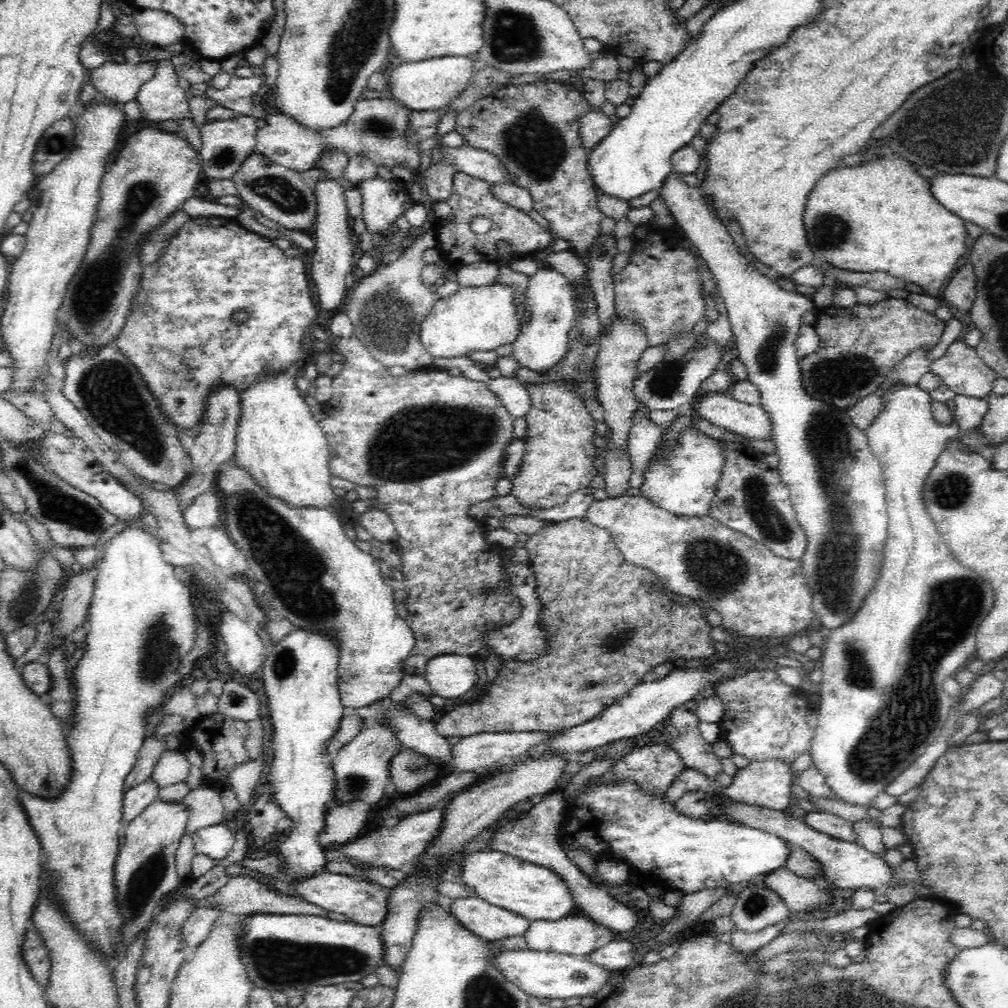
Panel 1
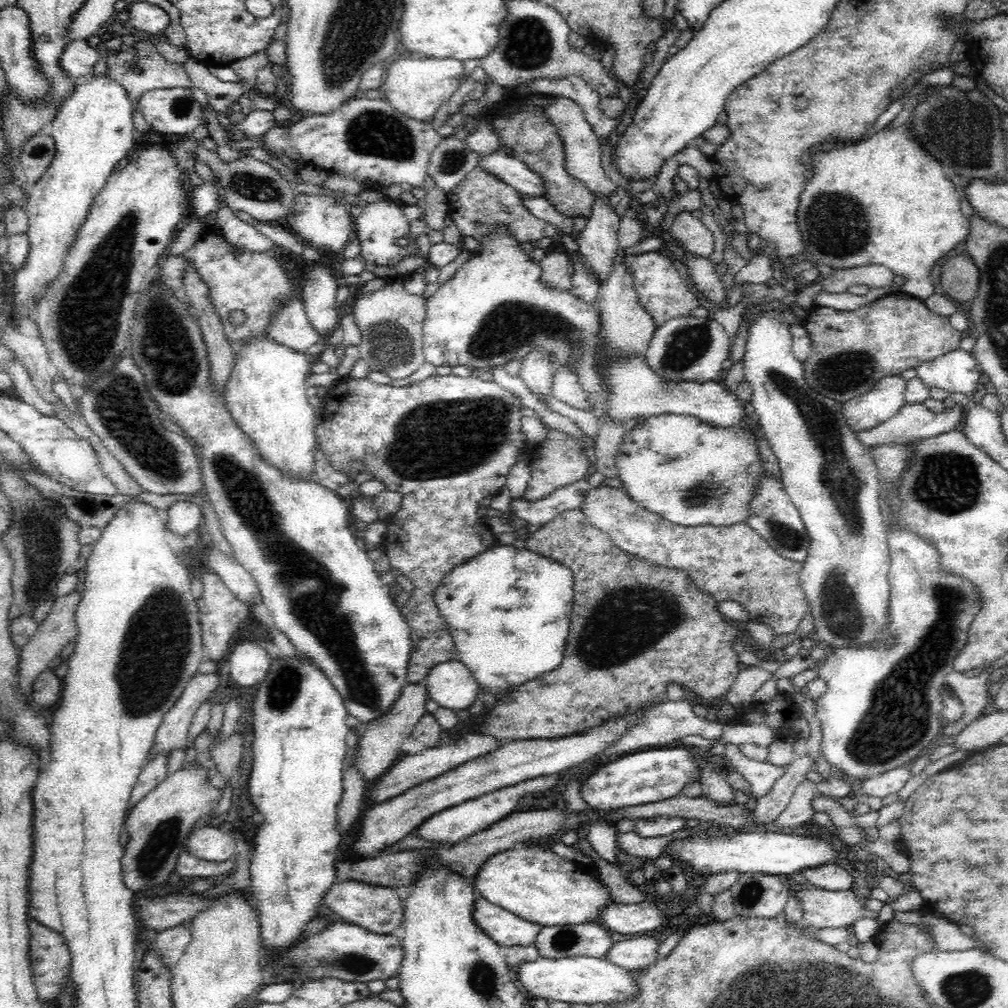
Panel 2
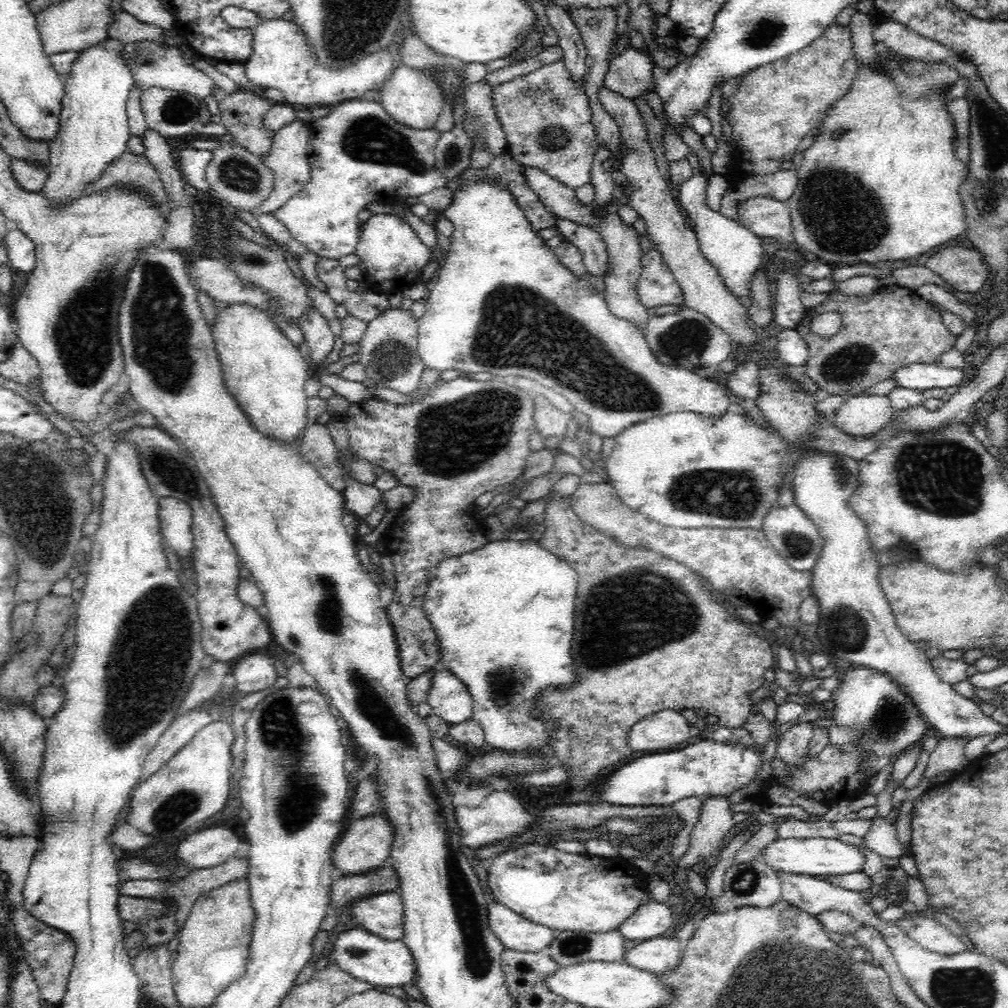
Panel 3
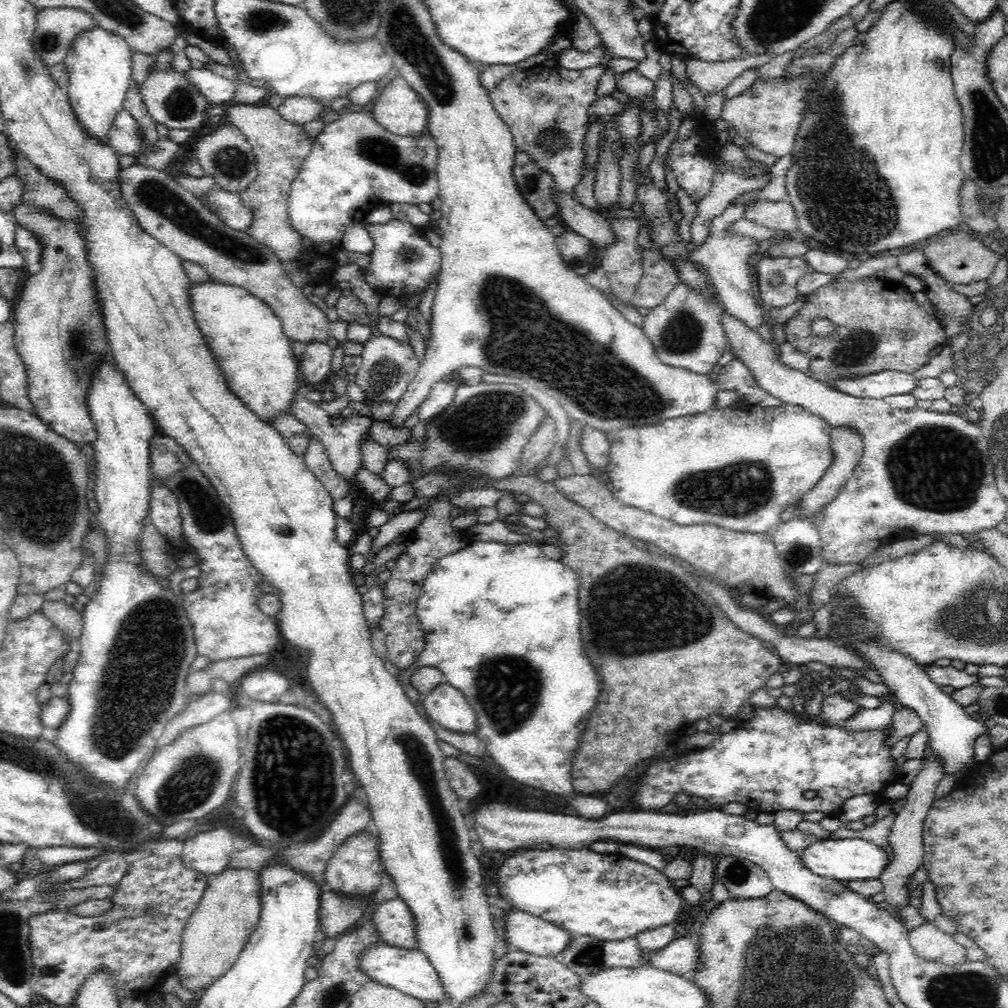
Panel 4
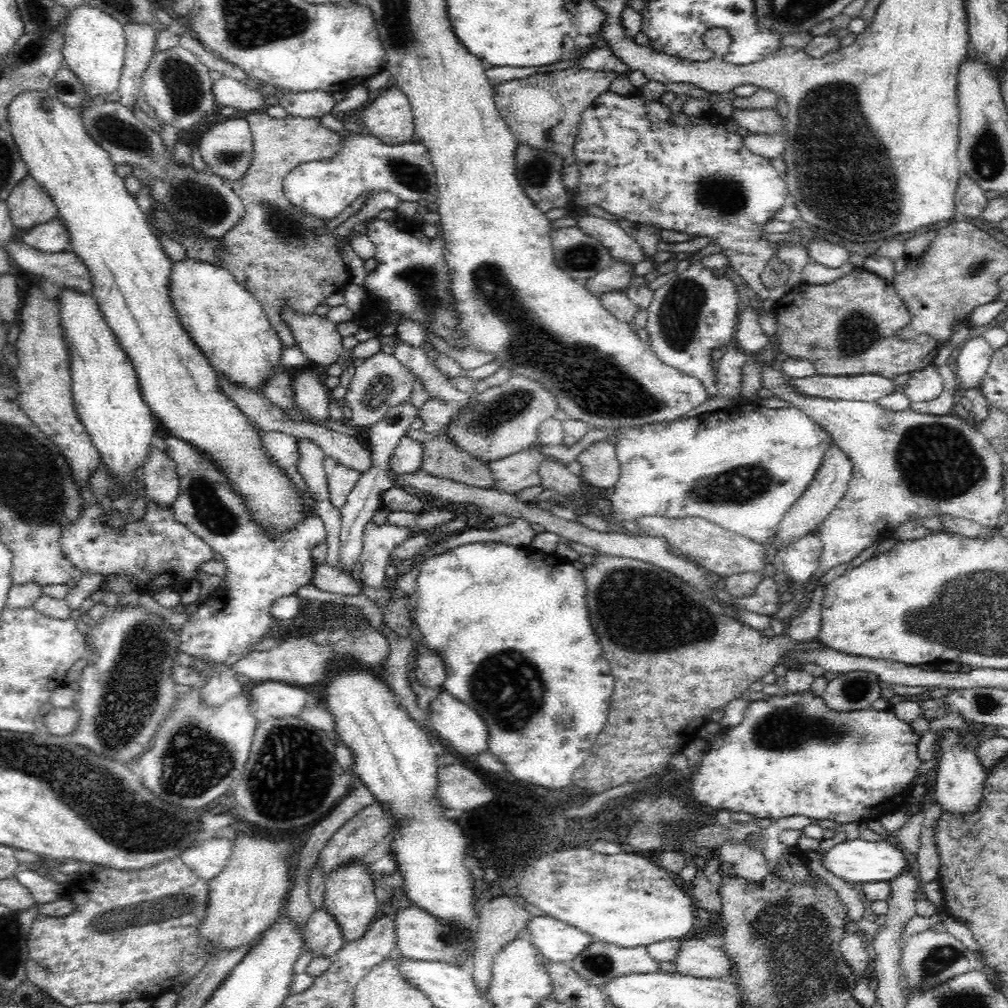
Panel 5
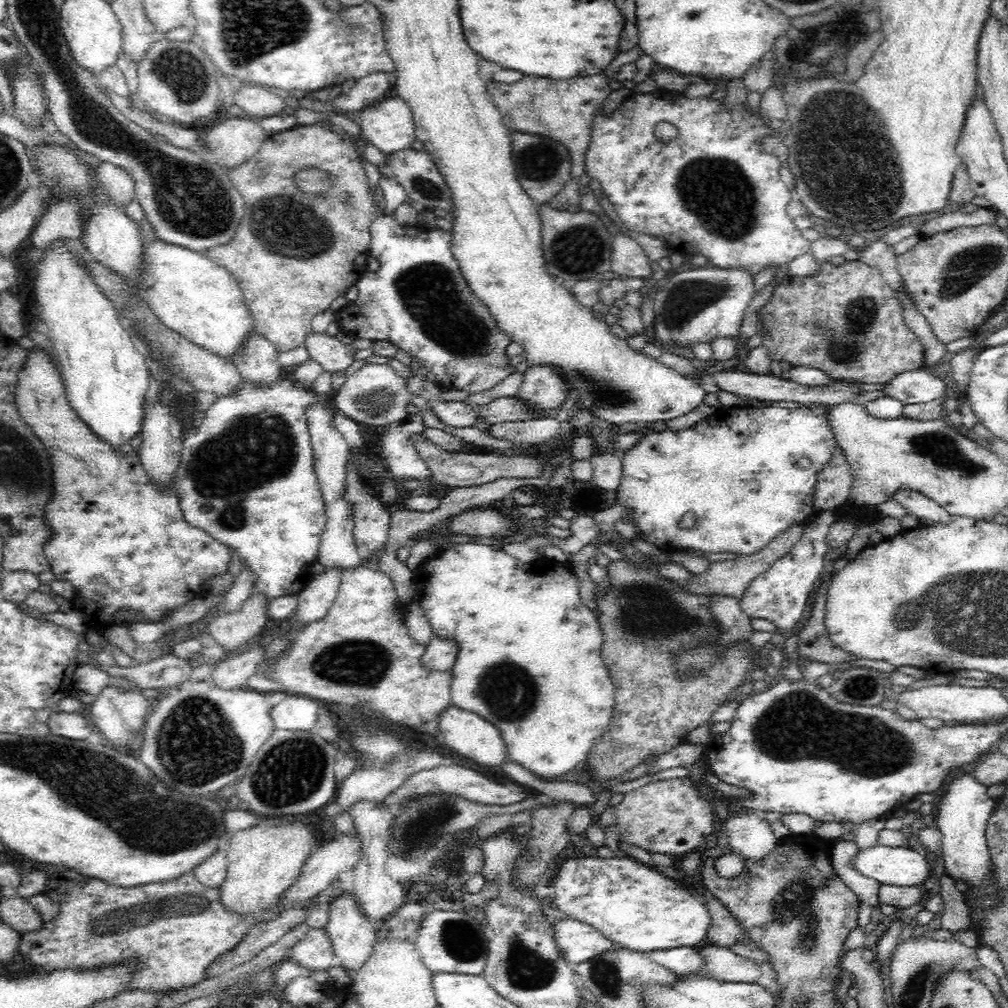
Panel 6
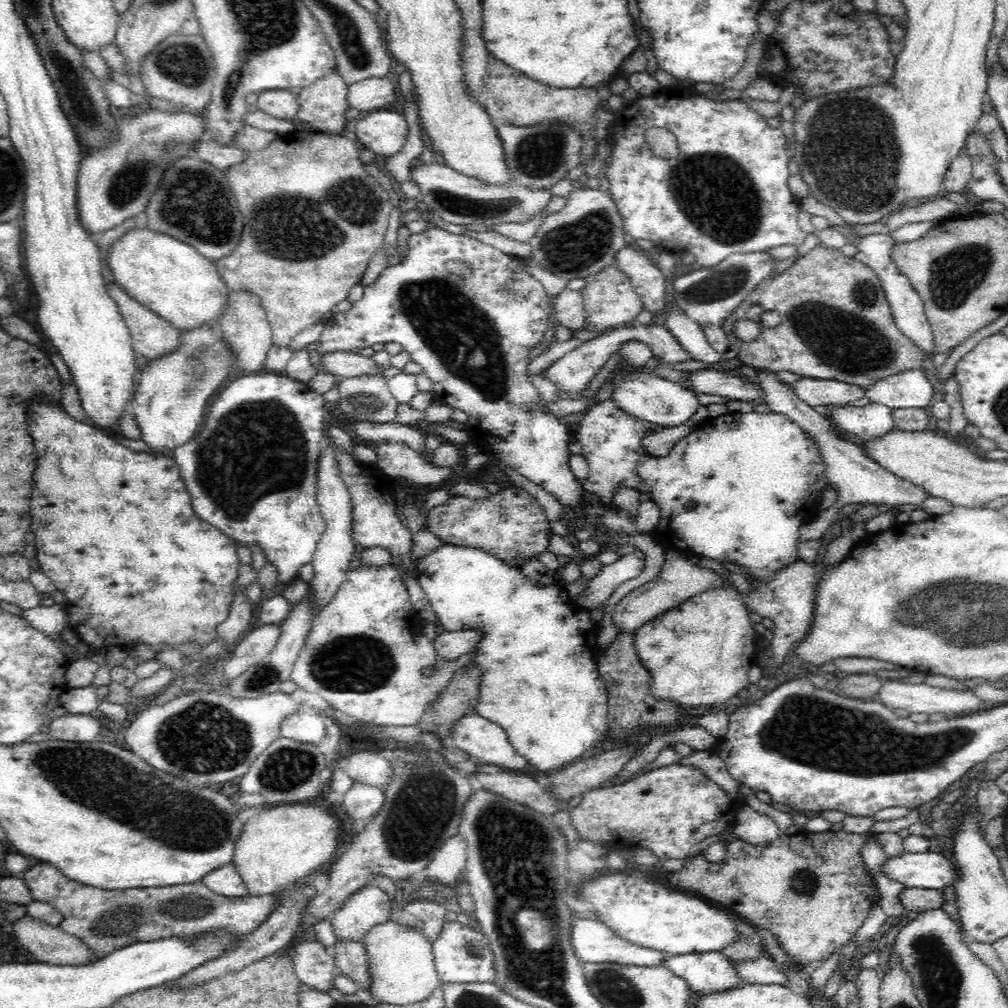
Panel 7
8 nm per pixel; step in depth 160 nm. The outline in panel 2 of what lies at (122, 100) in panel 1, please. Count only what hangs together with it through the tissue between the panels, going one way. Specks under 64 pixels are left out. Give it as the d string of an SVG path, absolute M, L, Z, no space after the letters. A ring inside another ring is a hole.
M138 43L135 48L138 52L133 52L134 55L144 54L144 64L134 68L112 64L107 67L106 74L107 78L126 89L131 101L138 102L144 92L153 89L192 88L182 65L168 63L151 45Z

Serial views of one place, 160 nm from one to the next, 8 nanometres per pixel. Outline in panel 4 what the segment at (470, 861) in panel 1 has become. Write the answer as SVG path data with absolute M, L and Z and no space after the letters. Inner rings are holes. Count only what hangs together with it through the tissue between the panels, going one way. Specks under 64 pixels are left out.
M528 847L516 850L524 850L524 854L520 852L520 854L508 858L508 860L498 868L498 877L495 884L498 886L500 897L512 905L514 909L521 910L522 912L544 919L554 925L558 925L558 928L564 929L572 937L593 936L600 940L622 940L622 938L628 938L628 936L634 937L634 934L639 934L644 928L648 930L648 928L658 928L658 926L662 926L662 924L672 924L672 922L676 920L678 912L681 911L682 904L685 902L684 898L680 896L680 891L672 886L671 881L666 878L661 871L642 862L630 860L618 854L618 852L614 854L598 854L597 852L592 852L589 848L566 850L560 847L554 847L550 850L528 850Z

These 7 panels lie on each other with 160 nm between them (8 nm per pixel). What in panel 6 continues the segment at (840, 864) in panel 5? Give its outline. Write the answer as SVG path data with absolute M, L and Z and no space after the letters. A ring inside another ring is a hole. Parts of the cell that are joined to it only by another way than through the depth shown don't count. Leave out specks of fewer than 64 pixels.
M876 846L858 848L850 858L850 867L878 884L890 886L915 886L924 882L930 874L928 862L908 846Z

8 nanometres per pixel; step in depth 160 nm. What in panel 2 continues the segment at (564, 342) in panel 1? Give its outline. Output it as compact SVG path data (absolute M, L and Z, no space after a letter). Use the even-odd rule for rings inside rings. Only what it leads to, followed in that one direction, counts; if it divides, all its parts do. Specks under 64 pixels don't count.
M547 251L539 262L541 281L549 290L566 292L571 288L572 265L568 261L566 251ZM534 348L521 360L518 376L524 380L533 394L552 394L552 376L556 370L550 355Z

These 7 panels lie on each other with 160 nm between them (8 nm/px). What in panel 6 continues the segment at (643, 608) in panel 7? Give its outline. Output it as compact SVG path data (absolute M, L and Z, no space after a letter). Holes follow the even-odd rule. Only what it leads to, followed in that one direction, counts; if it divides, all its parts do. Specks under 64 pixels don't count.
M792 524L790 528L778 532L770 542L750 555L740 555L736 560L726 560L723 562L710 563L710 568L701 575L694 575L689 581L682 582L683 588L692 594L719 594L720 596L733 596L742 598L746 587L759 575L773 568L780 558L789 554L790 549L802 538L803 526Z

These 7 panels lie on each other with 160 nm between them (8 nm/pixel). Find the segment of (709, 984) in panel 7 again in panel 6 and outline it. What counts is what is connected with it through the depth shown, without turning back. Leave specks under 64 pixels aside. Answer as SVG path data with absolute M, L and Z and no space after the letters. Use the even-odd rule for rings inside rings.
M676 946L670 950L652 951L647 956L680 977L695 976L694 972L704 966L702 955L695 947Z

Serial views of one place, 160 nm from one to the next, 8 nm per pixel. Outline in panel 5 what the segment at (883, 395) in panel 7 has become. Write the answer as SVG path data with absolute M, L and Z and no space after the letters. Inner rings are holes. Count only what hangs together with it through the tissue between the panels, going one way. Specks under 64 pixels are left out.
M931 365L914 371L912 379L903 387L903 392L911 402L930 402L942 394L947 379L948 377L938 372L936 365Z

